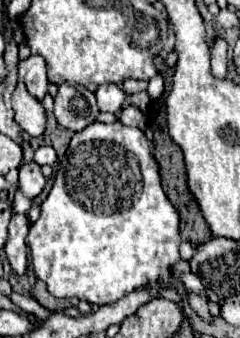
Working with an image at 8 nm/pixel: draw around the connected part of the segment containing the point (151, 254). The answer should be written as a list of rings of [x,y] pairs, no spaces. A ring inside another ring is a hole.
[[[120,120],[112,122],[112,124],[102,124],[102,122],[94,122],[90,126],[86,126],[84,130],[76,132],[74,138],[70,140],[70,146],[64,154],[64,160],[56,172],[54,178],[54,186],[48,194],[48,198],[42,202],[42,214],[38,218],[36,224],[30,226],[30,234],[28,234],[28,246],[30,246],[30,254],[32,254],[32,266],[34,272],[40,280],[44,280],[48,284],[48,292],[56,298],[72,298],[76,296],[78,300],[86,300],[90,304],[112,304],[124,296],[128,296],[130,292],[142,290],[148,282],[156,282],[156,280],[170,280],[172,278],[172,266],[180,260],[178,248],[180,248],[180,232],[178,232],[178,212],[176,208],[170,204],[170,200],[166,198],[162,186],[160,186],[160,174],[158,174],[158,164],[154,160],[152,154],[152,142],[144,136],[144,132],[140,128],[132,128],[122,124]]]

